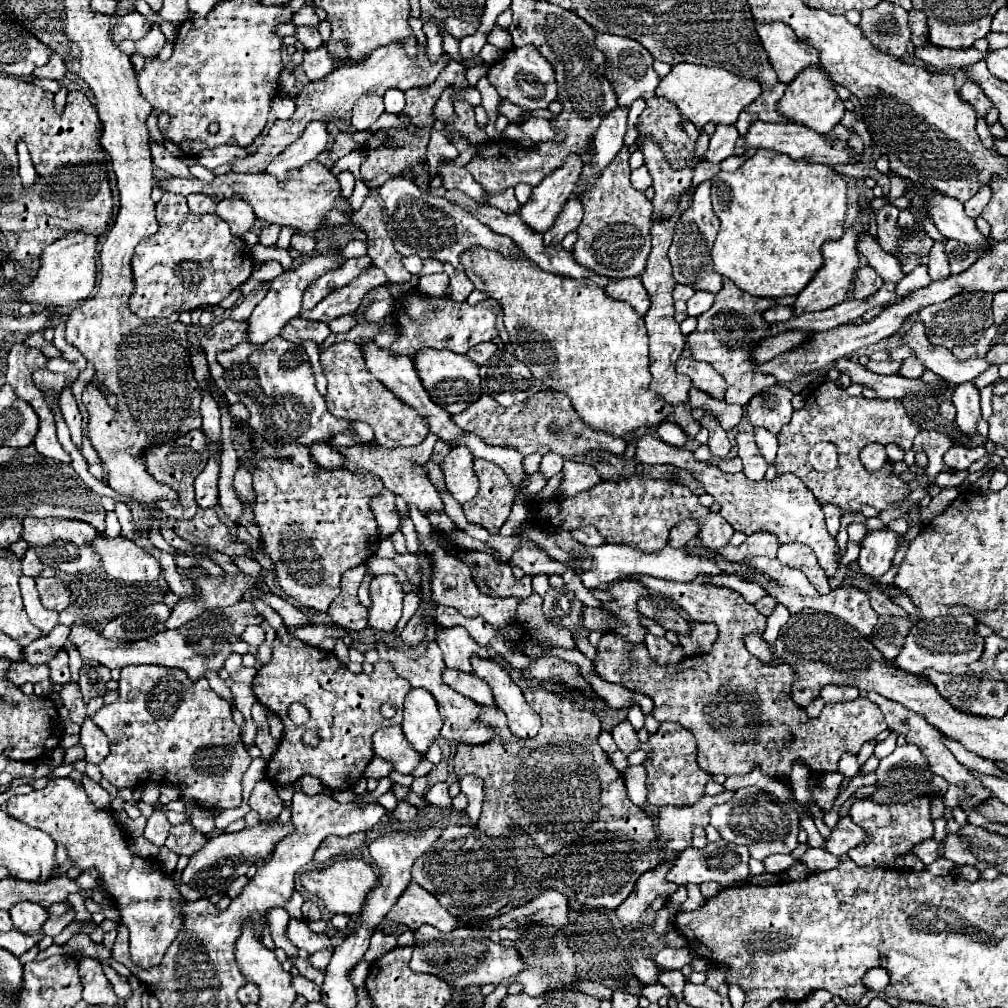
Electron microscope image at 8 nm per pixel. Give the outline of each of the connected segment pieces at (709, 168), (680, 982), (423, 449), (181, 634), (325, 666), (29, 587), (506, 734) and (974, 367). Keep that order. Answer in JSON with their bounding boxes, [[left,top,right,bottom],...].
[[692,162,720,184],[658,970,686,1000],[338,434,444,514],[66,602,264,680],[252,638,412,792],[22,576,58,632],[454,690,656,856],[902,322,988,386]]

